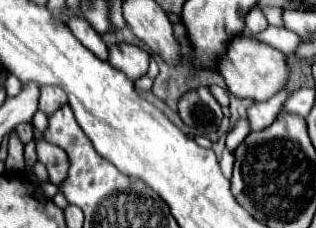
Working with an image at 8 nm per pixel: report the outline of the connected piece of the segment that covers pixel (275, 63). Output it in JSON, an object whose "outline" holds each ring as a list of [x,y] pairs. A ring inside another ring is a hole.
{"outline":[[[236,36],[234,40],[230,40],[230,44],[226,46],[226,52],[218,58],[216,70],[224,78],[226,88],[234,96],[252,98],[256,102],[272,98],[280,88],[284,88],[284,84],[290,76],[290,68],[286,64],[284,52],[270,48],[268,44],[256,42],[252,38],[246,38],[246,36]]]}

